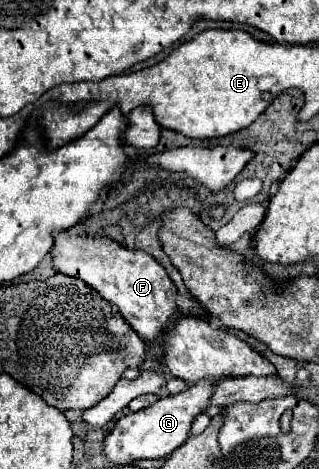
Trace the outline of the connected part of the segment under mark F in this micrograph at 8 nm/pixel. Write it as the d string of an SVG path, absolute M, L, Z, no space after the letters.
M71 230L53 234L53 270L73 276L95 288L107 302L115 304L121 316L143 340L157 340L177 312L177 288L165 268L143 250L129 250L107 236L77 236Z

